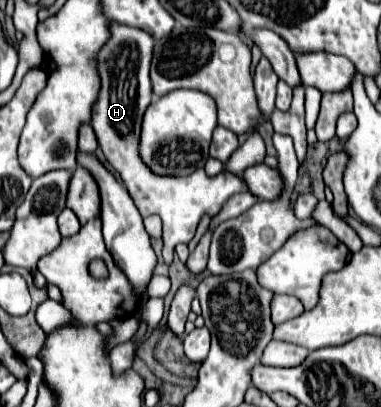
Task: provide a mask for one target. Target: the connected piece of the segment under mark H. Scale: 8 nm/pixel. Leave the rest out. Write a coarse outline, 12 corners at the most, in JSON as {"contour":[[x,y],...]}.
{"contour":[[119,22],[97,52],[97,142],[141,216],[163,220],[163,260],[241,176],[157,178],[139,162],[153,38]]}

